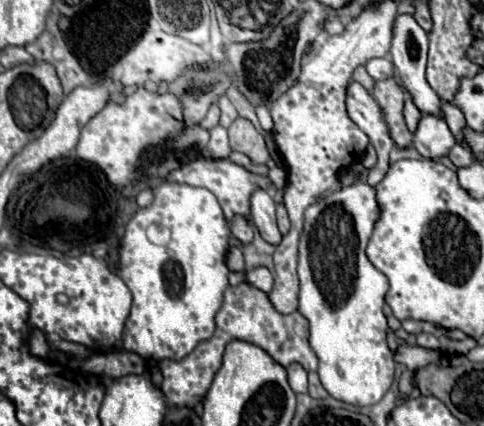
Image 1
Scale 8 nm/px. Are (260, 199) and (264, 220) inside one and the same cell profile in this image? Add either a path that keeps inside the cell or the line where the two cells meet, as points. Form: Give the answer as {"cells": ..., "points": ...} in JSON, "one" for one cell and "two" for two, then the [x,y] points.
{"cells":"one","points":[[259,211]]}

